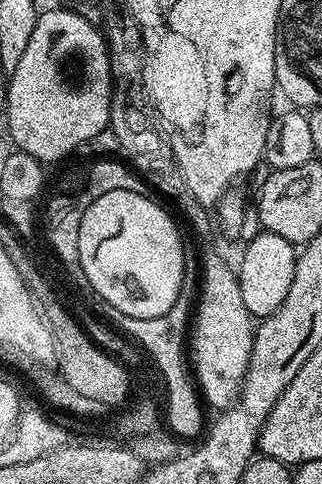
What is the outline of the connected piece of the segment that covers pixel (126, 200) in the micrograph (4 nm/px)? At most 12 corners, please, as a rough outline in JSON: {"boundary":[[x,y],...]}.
{"boundary":[[95,199],[79,267],[130,317],[162,317],[186,274],[164,207]]}

